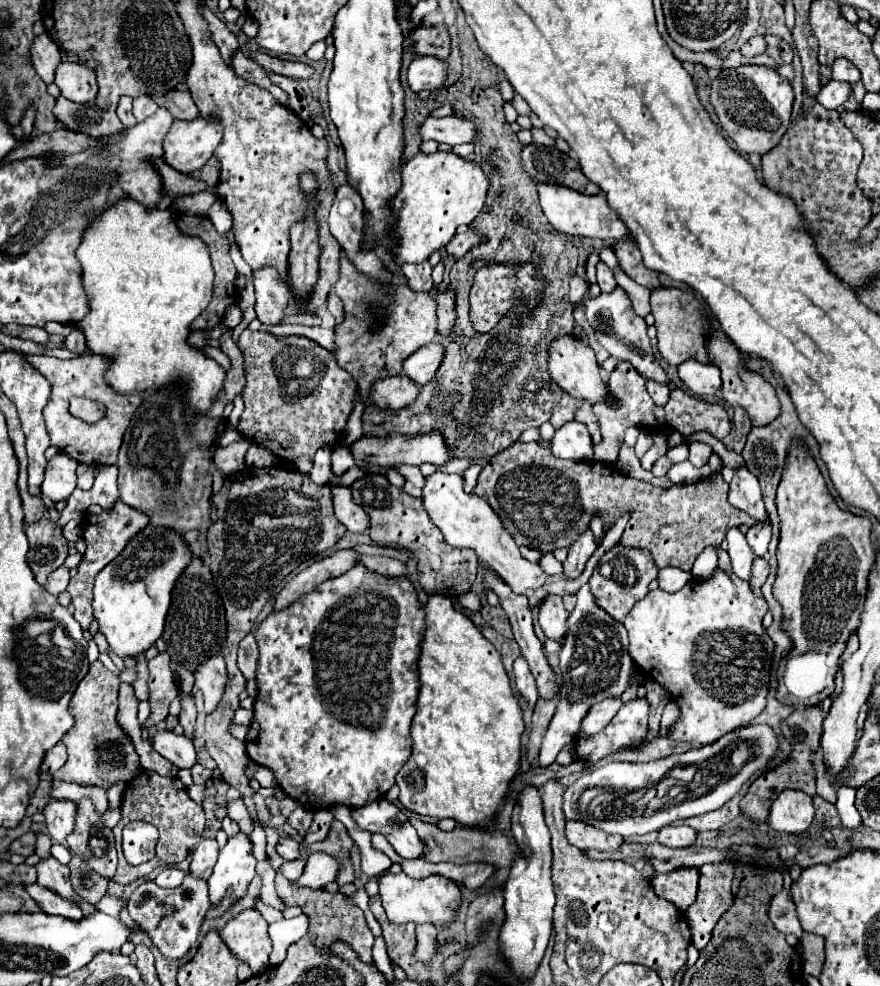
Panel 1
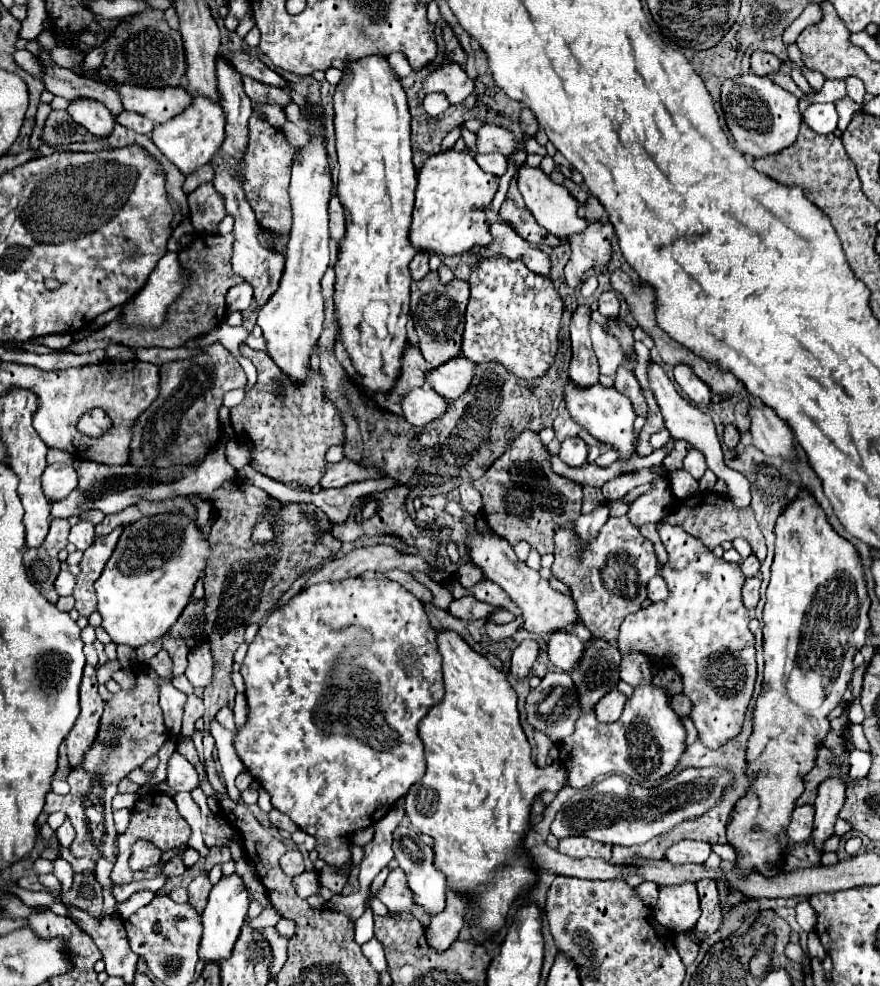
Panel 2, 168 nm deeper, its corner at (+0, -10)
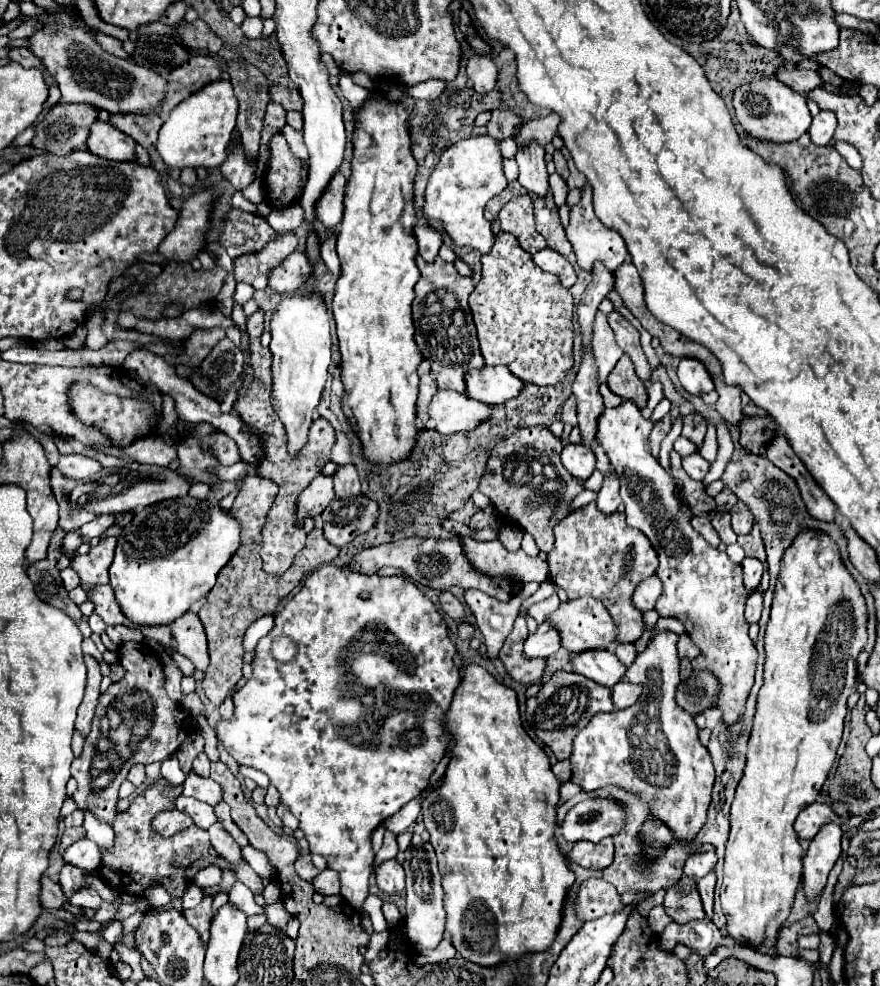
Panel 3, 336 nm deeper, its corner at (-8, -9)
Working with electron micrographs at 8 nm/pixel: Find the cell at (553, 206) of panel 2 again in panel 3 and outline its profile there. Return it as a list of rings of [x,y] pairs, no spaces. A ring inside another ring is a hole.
[[[531,142],[515,156],[519,166],[519,184],[537,196],[545,196],[549,190],[549,174],[545,170],[545,150],[541,144]]]

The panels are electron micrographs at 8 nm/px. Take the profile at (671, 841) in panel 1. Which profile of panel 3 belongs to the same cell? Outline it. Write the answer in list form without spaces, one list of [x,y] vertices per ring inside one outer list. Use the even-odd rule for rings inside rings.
[[[703,852],[703,854],[691,854],[687,860],[685,860],[685,866],[683,866],[683,874],[687,878],[693,878],[693,880],[699,880],[703,876],[707,876],[717,864],[717,856],[715,852]]]

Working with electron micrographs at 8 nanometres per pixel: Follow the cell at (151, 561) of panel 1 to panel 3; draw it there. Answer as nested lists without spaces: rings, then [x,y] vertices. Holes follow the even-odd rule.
[[[185,494],[185,496],[177,496],[175,500],[173,500],[173,498],[169,498],[169,500],[157,502],[157,504],[153,504],[153,506],[147,506],[147,508],[143,508],[143,510],[137,510],[137,512],[135,512],[135,516],[131,518],[131,522],[123,528],[123,534],[117,538],[115,560],[113,560],[111,568],[109,568],[111,588],[115,590],[115,598],[117,598],[117,602],[121,604],[123,614],[125,614],[125,616],[129,616],[129,620],[133,620],[135,624],[139,624],[139,626],[143,626],[143,624],[149,624],[149,626],[169,624],[169,622],[173,622],[175,618],[179,618],[181,614],[185,614],[185,612],[189,610],[189,606],[191,606],[195,600],[203,598],[203,596],[213,588],[213,584],[215,584],[215,578],[217,578],[219,570],[221,570],[221,568],[231,560],[231,556],[237,552],[237,546],[239,546],[239,522],[231,516],[231,512],[229,512],[229,510],[223,510],[223,508],[219,506],[219,502],[217,502],[217,498],[215,498],[215,496],[209,496],[209,498],[205,498],[205,500],[193,498],[193,496],[189,496],[189,494]]]

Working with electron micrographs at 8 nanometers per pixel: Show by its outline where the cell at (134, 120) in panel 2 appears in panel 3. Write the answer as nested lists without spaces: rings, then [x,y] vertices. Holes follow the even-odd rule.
[[[113,114],[111,126],[121,130],[123,134],[131,136],[137,144],[141,144],[145,150],[153,150],[157,144],[157,132],[163,124],[163,118],[157,114]]]

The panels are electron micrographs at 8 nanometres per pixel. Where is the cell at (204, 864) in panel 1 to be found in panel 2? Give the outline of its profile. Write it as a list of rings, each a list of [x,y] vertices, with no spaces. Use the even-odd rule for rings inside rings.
[[[201,871],[199,877],[195,877],[191,881],[191,885],[187,887],[189,891],[189,901],[193,903],[193,907],[203,913],[205,905],[207,905],[207,897],[209,897],[209,891],[211,891],[211,881],[209,881],[209,875],[207,871]]]

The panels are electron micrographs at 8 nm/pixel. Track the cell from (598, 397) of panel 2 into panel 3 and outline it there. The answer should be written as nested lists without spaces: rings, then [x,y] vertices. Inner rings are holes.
[[[623,402],[617,408],[605,408],[605,412],[601,414],[599,428],[597,428],[597,440],[609,454],[609,460],[615,466],[615,472],[621,480],[621,498],[625,504],[627,524],[631,528],[641,530],[649,538],[651,546],[655,548],[655,552],[659,556],[659,568],[655,572],[655,576],[663,582],[663,594],[659,596],[655,610],[659,612],[659,616],[673,616],[685,624],[687,634],[701,648],[701,656],[693,660],[693,668],[695,670],[703,670],[703,668],[713,670],[713,674],[719,678],[721,694],[719,694],[717,706],[723,712],[723,720],[727,724],[731,724],[743,714],[745,698],[749,696],[749,690],[753,686],[753,674],[755,674],[753,662],[757,658],[757,648],[747,634],[749,624],[743,616],[747,594],[745,594],[745,586],[743,586],[741,566],[733,564],[725,552],[709,546],[705,542],[705,538],[701,538],[701,534],[697,534],[693,530],[689,516],[685,516],[681,512],[681,498],[677,494],[677,482],[673,480],[669,470],[661,468],[661,464],[651,454],[649,440],[647,440],[651,434],[651,428],[653,428],[653,424],[641,416],[635,402]]]

